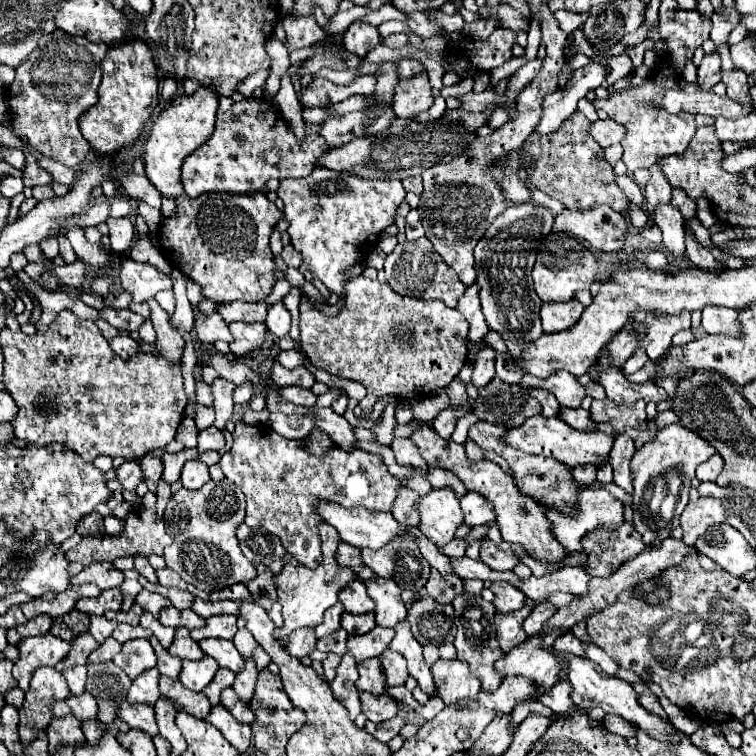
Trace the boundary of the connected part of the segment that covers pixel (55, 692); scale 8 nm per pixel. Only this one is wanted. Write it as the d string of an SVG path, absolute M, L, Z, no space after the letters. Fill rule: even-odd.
M37 667L19 709L19 735L23 745L29 745L31 739L35 739L37 733L45 729L53 719L51 701L65 699L69 695L71 693L67 689L65 677L55 667Z

